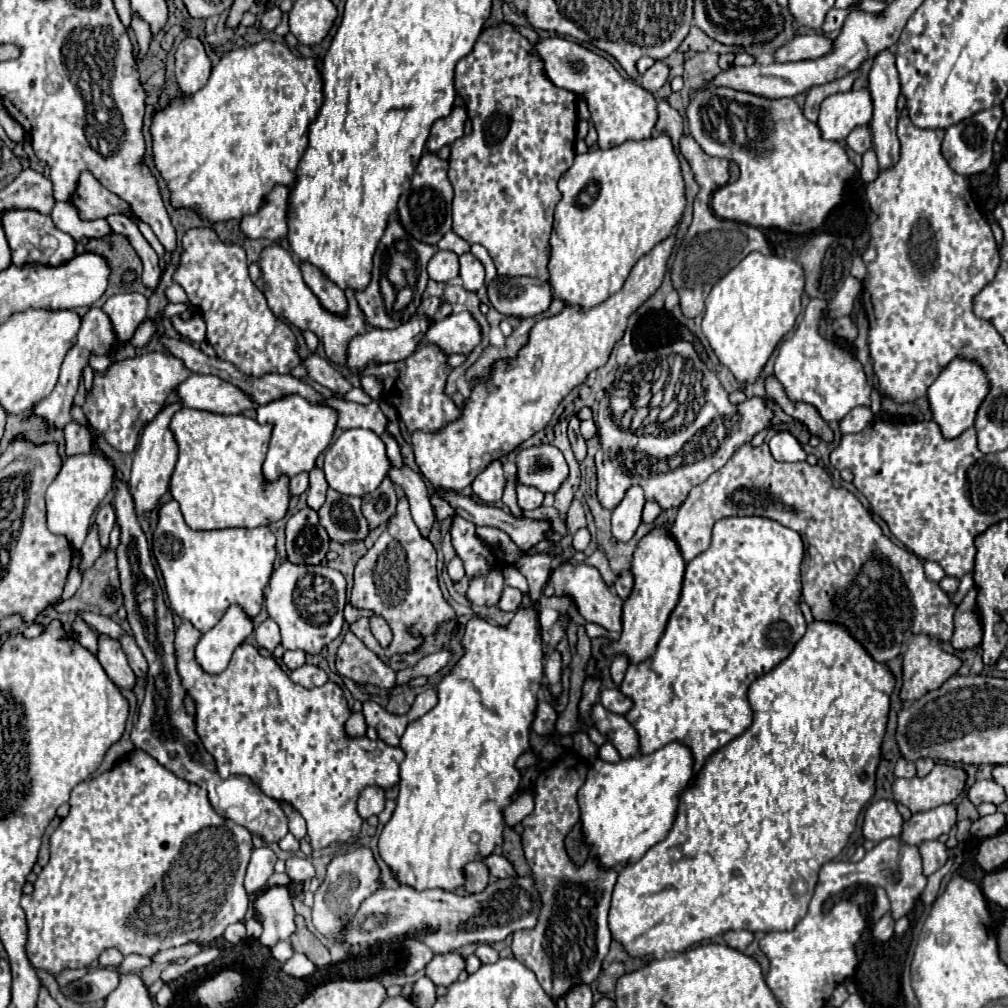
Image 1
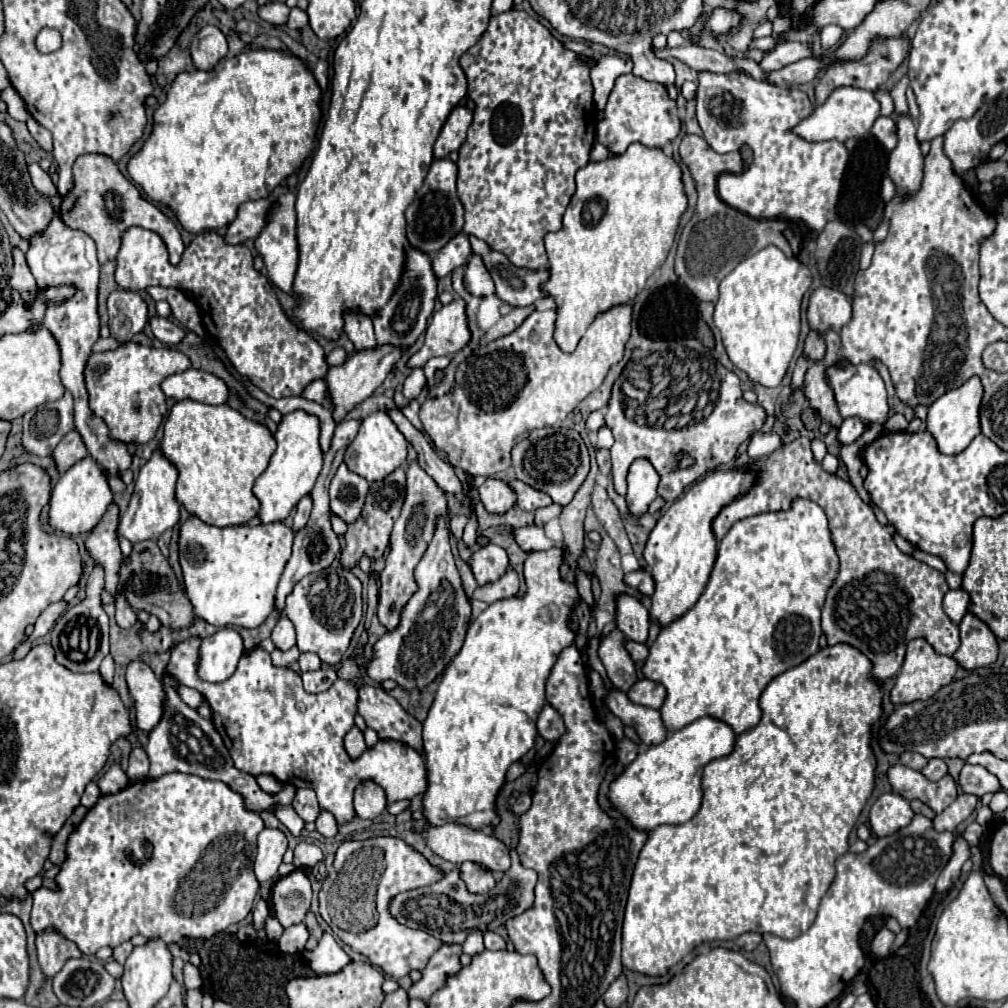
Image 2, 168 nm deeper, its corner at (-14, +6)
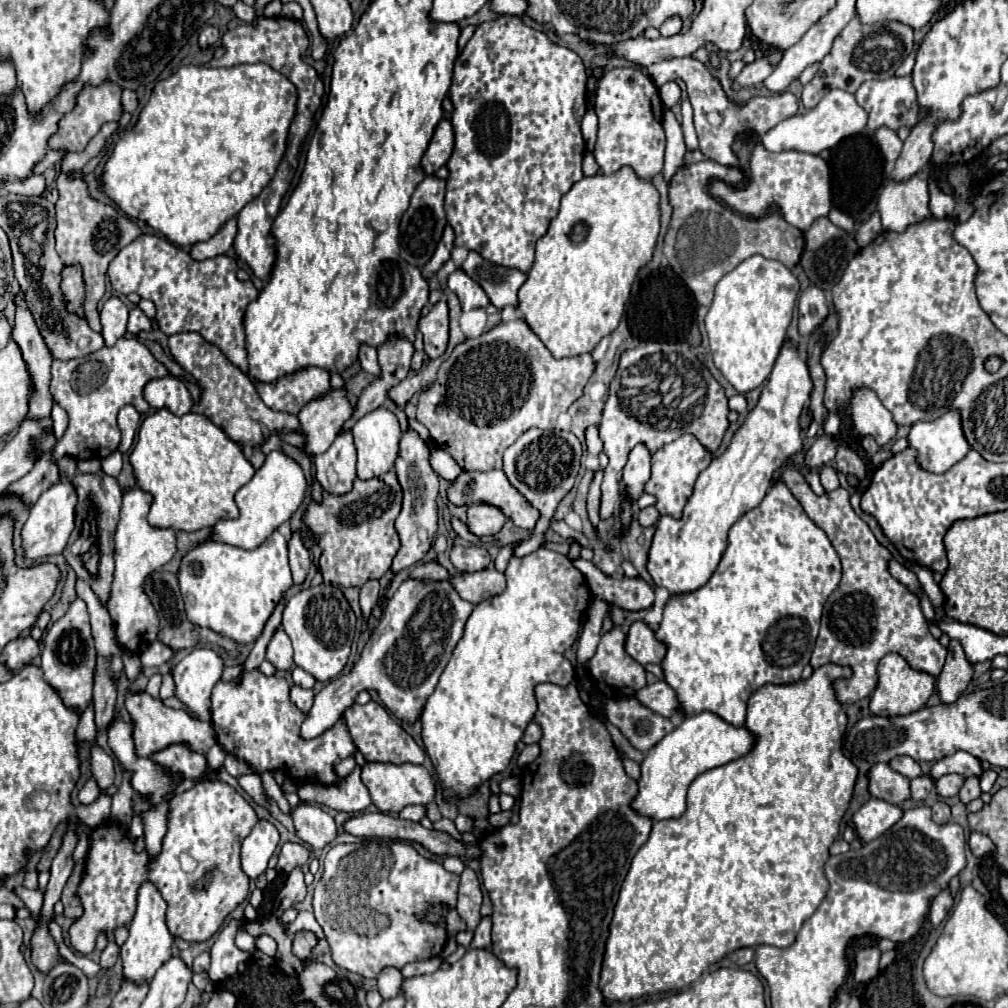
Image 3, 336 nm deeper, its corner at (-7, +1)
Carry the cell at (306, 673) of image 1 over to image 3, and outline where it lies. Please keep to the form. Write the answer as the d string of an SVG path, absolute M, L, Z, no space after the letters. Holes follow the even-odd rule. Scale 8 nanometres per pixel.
M293 686L291 688L291 702L303 710L303 712L309 712L311 710L311 704L313 704L313 690L305 690L305 688L299 688L299 686Z

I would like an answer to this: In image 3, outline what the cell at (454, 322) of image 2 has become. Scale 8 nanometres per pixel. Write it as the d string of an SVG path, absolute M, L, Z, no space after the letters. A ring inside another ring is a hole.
M445 300L431 306L429 314L419 320L419 330L423 334L423 346L429 358L439 358L447 350L449 342L449 308Z

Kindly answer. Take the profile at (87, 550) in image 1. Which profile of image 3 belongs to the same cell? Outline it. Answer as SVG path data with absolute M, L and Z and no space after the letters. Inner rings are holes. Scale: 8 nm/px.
M81 598L71 602L65 616L55 620L47 628L41 658L43 658L41 668L45 680L61 694L63 702L69 708L77 708L81 712L93 698L93 672L95 672L95 646L89 624L89 612L87 604Z

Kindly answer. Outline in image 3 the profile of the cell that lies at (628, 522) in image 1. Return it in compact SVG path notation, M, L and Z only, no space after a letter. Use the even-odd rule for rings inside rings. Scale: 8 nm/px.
M639 444L631 450L621 476L621 490L627 488L627 496L631 496L633 504L643 494L643 484L647 484L649 476L651 476L651 456L649 450L643 444Z

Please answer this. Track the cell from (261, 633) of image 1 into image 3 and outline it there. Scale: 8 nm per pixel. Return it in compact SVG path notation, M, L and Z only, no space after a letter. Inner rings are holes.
M279 628L269 646L267 646L267 660L277 668L277 670L291 670L293 668L293 648L289 636Z

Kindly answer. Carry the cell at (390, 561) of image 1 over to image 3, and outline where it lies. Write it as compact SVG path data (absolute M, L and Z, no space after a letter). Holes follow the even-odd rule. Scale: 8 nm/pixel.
M407 430L401 436L401 450L399 450L399 458L395 462L395 472L397 472L399 484L403 488L403 508L395 520L395 530L399 532L401 548L395 554L391 570L393 570L393 574L399 574L401 570L417 564L427 554L427 550L431 548L435 534L437 534L439 480L429 464L429 450L427 450L425 442L413 430Z

